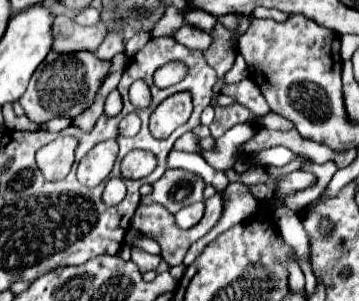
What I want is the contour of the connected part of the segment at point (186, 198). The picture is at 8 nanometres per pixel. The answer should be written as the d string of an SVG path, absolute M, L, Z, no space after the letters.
M166 170L164 176L152 184L152 192L142 196L142 202L162 204L172 214L176 214L176 210L182 206L202 202L204 186L206 184L198 174L186 170Z

